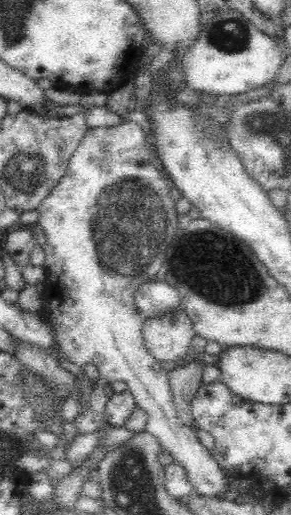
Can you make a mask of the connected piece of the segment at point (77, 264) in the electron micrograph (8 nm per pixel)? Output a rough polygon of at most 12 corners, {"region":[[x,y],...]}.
{"region":[[88,128],[37,208],[58,360],[126,383],[192,484],[227,492],[180,423],[134,294],[179,229],[145,132]]}

